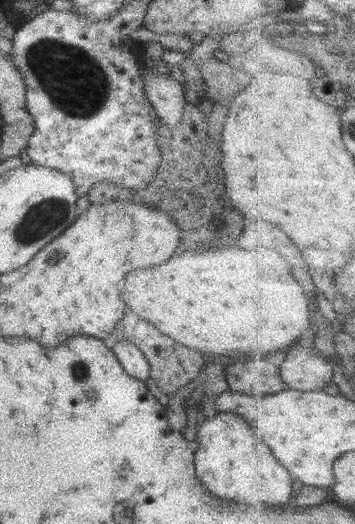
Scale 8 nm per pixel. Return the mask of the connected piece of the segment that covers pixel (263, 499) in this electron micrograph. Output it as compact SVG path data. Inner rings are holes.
M220 413L198 426L193 443L193 464L200 483L216 497L238 504L288 508L291 505L292 475L278 463L266 443L256 443L248 425L230 413Z

